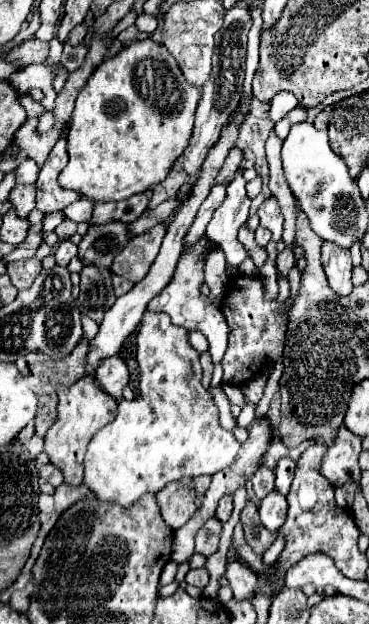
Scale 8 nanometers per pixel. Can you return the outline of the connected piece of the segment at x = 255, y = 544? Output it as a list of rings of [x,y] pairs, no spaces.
[[[247,500],[245,508],[241,510],[241,524],[243,524],[243,532],[245,532],[247,542],[251,544],[251,548],[257,554],[263,554],[269,548],[269,544],[275,540],[275,534],[261,526],[257,506],[251,500]]]

